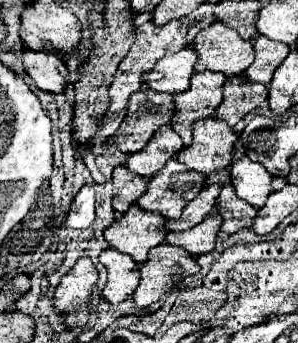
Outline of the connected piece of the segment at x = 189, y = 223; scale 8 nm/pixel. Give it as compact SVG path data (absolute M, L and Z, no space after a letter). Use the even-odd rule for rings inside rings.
M208 185L204 187L192 201L188 201L188 205L184 205L184 213L178 219L168 219L164 229L168 231L184 231L194 227L196 223L200 223L206 215L210 215L214 211L214 201L220 193L220 185Z

